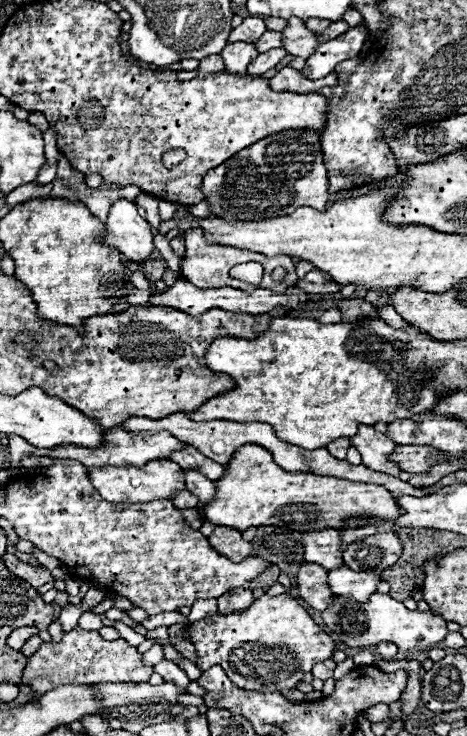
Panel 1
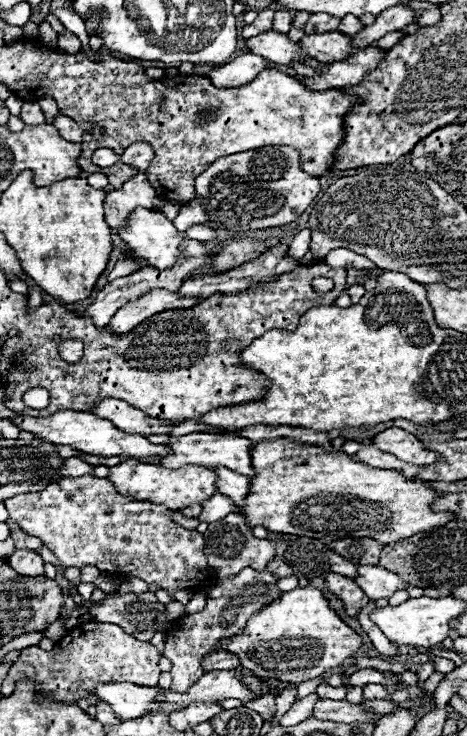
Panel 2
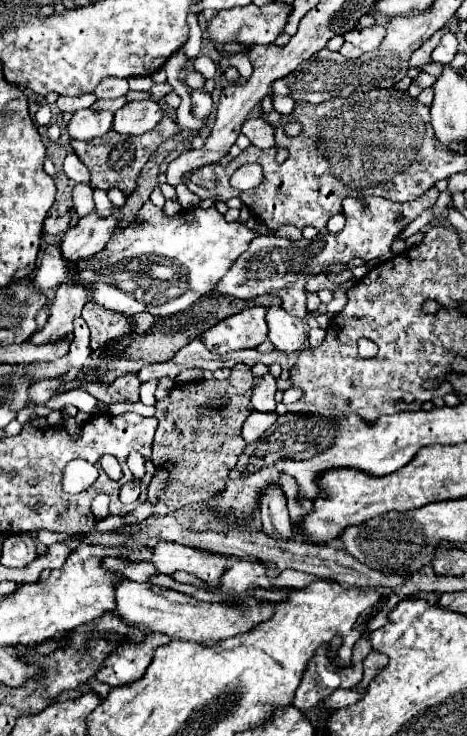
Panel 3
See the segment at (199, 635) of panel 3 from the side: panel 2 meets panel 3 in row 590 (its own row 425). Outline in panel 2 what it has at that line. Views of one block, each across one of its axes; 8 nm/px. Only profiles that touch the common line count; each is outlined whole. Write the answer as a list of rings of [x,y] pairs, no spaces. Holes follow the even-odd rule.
[[[106,398],[98,402],[92,408],[92,412],[100,418],[110,420],[118,430],[124,430],[126,434],[140,434],[140,436],[170,434],[172,428],[176,426],[176,422],[160,422],[158,418],[148,418],[142,410],[136,410],[126,402],[114,398]]]

